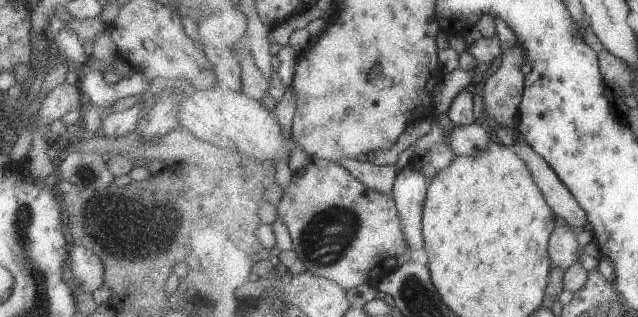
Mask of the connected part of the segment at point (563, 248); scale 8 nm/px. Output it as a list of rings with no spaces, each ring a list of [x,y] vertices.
[[[566,224],[565,226],[557,227],[552,234],[550,251],[552,261],[554,261],[555,269],[572,269],[580,259],[578,252],[581,249],[578,243],[579,230]]]

